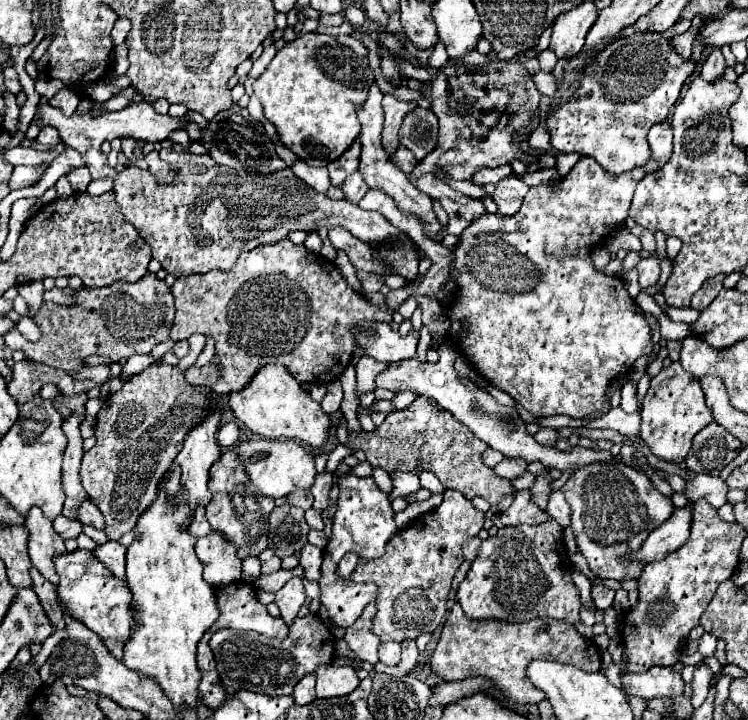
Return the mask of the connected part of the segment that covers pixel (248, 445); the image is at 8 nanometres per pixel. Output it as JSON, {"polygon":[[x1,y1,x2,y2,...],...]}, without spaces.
{"polygon":[[250,439,234,445,234,451,244,461,244,469,248,479,256,485,256,489,270,499,286,497,298,489,310,489,316,477,314,455,306,451,304,445,296,441,266,441,266,439]]}

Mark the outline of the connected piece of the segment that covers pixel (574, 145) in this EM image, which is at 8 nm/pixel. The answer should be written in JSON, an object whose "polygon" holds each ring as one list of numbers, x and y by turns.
{"polygon":[[638,33,636,37,614,41,600,53,600,61,596,61,596,65,584,73,584,81,576,91,576,97,572,97,568,105,562,105,556,113,552,113,552,117,548,117,546,129,550,133,552,147,562,153,574,151,594,157,598,165,612,175,620,175,644,165,644,161,650,157,650,147,646,141,648,131,652,125,664,123,668,119,670,109,680,97,682,83,690,77,692,69,692,61,682,61,676,57,676,53,672,53,670,41,660,33]]}

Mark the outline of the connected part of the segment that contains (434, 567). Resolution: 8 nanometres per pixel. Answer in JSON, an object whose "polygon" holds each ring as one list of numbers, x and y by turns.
{"polygon":[[444,491,444,503,416,517,408,527,400,529,386,545,386,553,378,559,358,559,350,579,354,583,372,581,378,585,378,615,374,617,374,633,382,641,412,641,420,633,434,633,446,621,448,593,452,579,462,563,462,543,482,531,484,513,474,509,460,491]]}

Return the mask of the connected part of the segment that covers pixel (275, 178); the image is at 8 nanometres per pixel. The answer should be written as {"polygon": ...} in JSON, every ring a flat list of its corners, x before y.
{"polygon":[[182,163,174,179,174,185,156,185,154,177,146,169,126,167,114,177,112,191,116,195,116,203,124,219,132,223,140,233,140,237,150,245,152,257,158,259,162,267,168,273,174,273,176,277,208,273,214,269,230,269,232,263,240,257,240,253,250,251,258,245,276,243,284,239,288,233,298,229,318,231,320,227,332,229,340,225,348,229,354,237,370,243,376,249,382,249,400,237,400,229,388,223,380,213,364,211,346,199,332,201,324,193,318,193,312,187,304,185,298,177,292,177,290,169,276,171,272,175,256,175,256,173,226,169,220,165,212,169,202,169,190,163]]}

